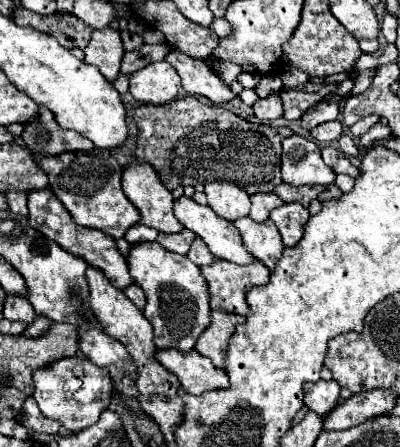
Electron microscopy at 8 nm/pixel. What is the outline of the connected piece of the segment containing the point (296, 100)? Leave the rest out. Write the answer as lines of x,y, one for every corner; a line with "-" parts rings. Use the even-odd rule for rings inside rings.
326,86
316,88
314,92
300,92
300,90
282,90
280,98
284,104
284,118
286,120
298,120
308,108
312,108
314,104
318,104
324,96
328,96
330,92
326,90

